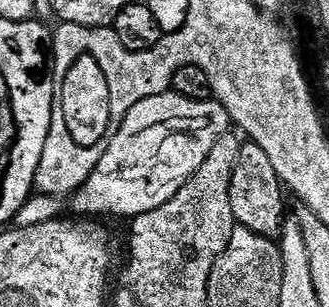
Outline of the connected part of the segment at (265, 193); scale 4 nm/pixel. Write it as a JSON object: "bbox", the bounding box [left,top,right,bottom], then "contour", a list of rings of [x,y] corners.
{"bbox":[229,141,287,239],"contour":[[[244,141],[239,147],[237,168],[233,168],[233,180],[229,184],[229,202],[233,204],[233,216],[236,223],[249,232],[257,232],[262,238],[278,239],[283,233],[283,224],[287,206],[283,203],[285,187],[277,176],[277,168],[269,161],[265,148],[256,142]]]}

